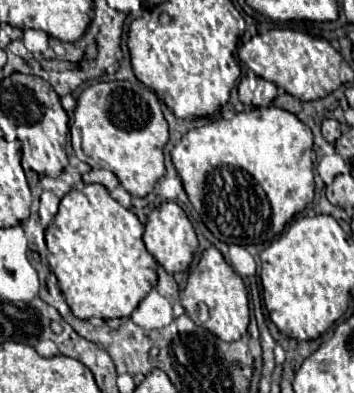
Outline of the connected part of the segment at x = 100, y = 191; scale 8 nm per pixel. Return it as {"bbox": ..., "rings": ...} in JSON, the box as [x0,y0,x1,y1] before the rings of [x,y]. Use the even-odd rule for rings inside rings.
{"bbox":[46,184,156,318],"rings":[[[84,184],[76,190],[70,190],[62,200],[58,214],[52,224],[46,228],[46,246],[48,246],[48,262],[52,272],[58,278],[60,290],[76,318],[128,318],[140,304],[140,300],[156,286],[156,260],[146,250],[142,242],[144,226],[136,218],[134,212],[122,208],[104,186],[100,184]]]}

